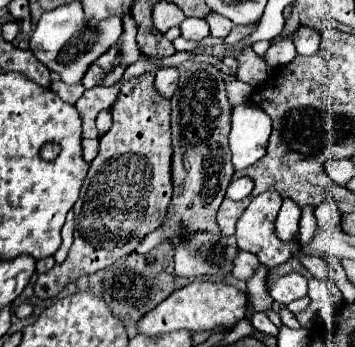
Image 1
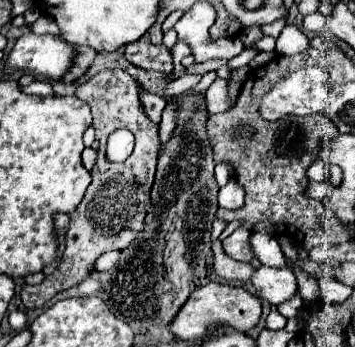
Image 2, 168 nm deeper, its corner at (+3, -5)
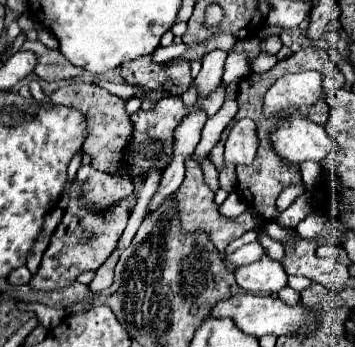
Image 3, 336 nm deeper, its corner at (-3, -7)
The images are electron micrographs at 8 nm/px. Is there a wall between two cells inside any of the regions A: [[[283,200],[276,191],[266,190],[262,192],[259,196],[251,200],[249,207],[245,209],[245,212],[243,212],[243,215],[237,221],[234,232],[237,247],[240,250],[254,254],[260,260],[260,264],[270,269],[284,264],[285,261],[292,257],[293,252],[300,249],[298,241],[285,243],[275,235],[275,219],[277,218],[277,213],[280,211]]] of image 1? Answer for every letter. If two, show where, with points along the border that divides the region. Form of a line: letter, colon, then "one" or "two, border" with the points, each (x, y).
A: one

